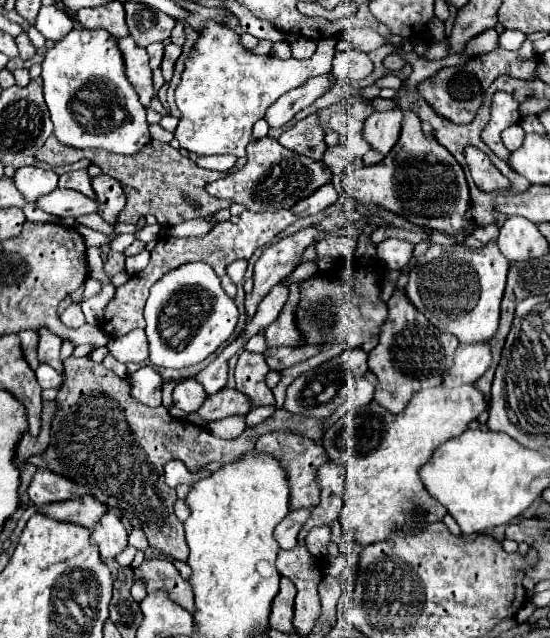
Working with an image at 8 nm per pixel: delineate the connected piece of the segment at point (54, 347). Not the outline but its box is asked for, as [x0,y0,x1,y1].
[38,327,62,373]

